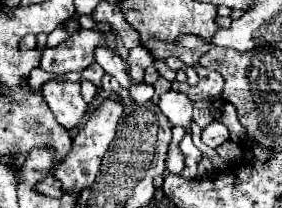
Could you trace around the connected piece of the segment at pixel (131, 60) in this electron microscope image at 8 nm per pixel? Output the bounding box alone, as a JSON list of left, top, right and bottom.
[127,46,153,68]

